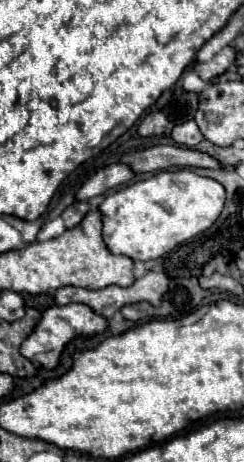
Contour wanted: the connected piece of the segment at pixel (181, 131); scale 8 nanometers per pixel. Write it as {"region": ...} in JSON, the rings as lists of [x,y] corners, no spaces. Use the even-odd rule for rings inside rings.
{"region":[[[187,120],[183,124],[177,124],[171,132],[171,138],[177,142],[177,144],[183,144],[187,148],[193,148],[195,144],[199,144],[203,140],[203,134],[199,130],[199,126],[195,124],[195,120]]]}

